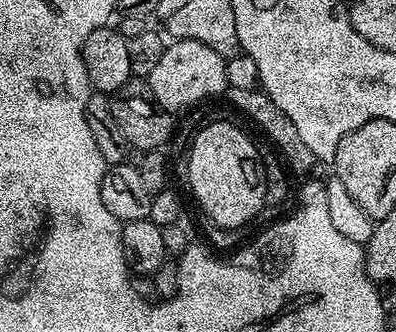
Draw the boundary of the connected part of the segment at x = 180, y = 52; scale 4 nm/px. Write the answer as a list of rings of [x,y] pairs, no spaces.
[[[178,39],[166,46],[163,57],[159,57],[155,69],[151,69],[147,82],[158,105],[164,111],[178,113],[184,107],[193,107],[226,90],[226,62],[226,56],[215,53],[215,49],[207,49],[207,45],[199,45],[199,41]]]

